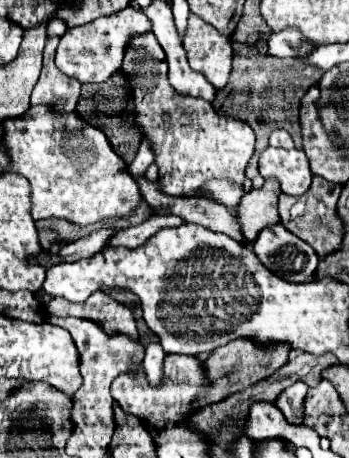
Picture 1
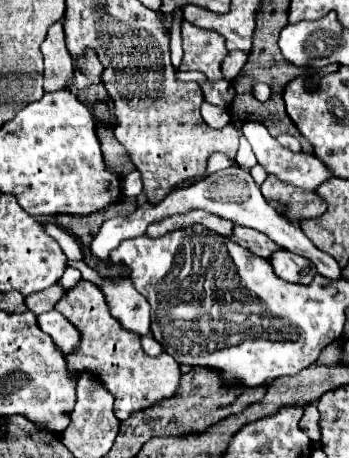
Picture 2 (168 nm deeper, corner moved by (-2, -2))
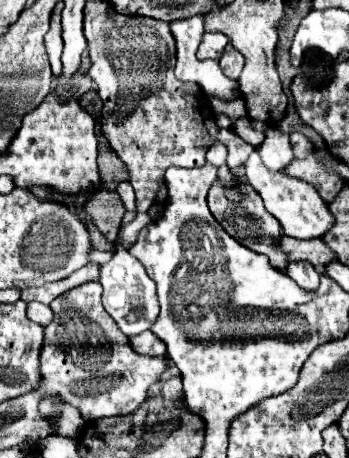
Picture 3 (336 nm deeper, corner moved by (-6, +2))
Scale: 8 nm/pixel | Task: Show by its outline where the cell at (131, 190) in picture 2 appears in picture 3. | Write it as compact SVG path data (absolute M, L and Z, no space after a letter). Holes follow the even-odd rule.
M120 182L118 188L116 188L116 192L120 194L120 198L122 198L126 210L134 210L134 200L136 200L136 198L134 198L132 184L130 184L130 182Z

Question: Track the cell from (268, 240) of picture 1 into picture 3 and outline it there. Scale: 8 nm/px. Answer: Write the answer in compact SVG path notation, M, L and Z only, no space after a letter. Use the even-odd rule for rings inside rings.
M290 262L286 266L286 274L300 286L306 290L316 290L320 284L320 274L316 272L316 268L312 268L312 264L308 262Z

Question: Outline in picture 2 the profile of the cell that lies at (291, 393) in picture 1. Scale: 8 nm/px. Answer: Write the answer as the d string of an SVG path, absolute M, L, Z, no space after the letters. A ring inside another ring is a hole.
M314 404L306 406L304 418L300 420L300 428L308 434L308 438L312 442L320 442L320 414L318 414L318 410L316 410Z

